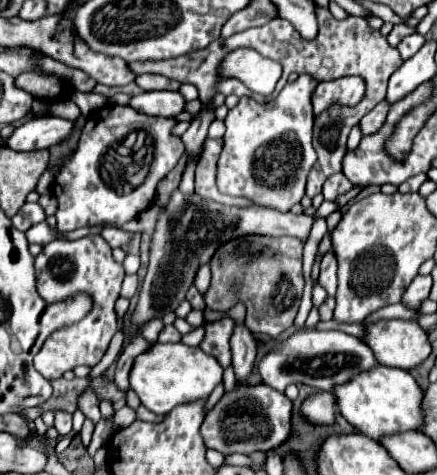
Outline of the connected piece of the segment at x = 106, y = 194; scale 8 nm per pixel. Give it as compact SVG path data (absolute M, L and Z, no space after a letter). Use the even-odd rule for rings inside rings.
M108 104L94 112L84 128L78 142L78 148L74 150L72 158L62 162L56 170L54 178L54 194L58 198L58 230L68 232L82 226L124 226L130 220L134 220L138 214L146 212L156 198L156 186L158 182L178 164L180 156L184 154L184 142L180 136L172 134L172 128L178 124L174 118L160 118L160 116L148 116L132 106L118 106ZM132 130L146 130L154 138L154 158L148 168L148 174L142 184L132 188L128 194L122 194L118 188L112 188L110 182L102 176L102 160L112 144L122 142Z

